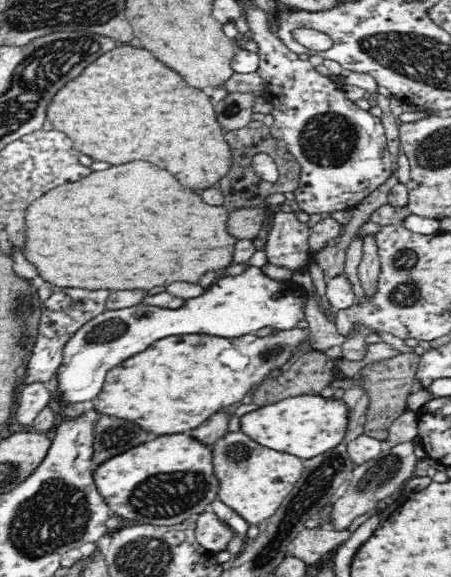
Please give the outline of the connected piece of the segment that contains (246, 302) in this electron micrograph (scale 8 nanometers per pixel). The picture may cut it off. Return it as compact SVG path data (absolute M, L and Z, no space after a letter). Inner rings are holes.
M249 266L241 275L217 279L203 295L184 299L184 305L178 309L143 303L127 309L106 309L101 316L85 323L65 345L57 373L59 397L67 403L93 401L101 393L111 369L165 337L199 334L235 338L267 326L291 329L304 322L305 301L307 295L297 284L274 281L263 274L260 267Z

